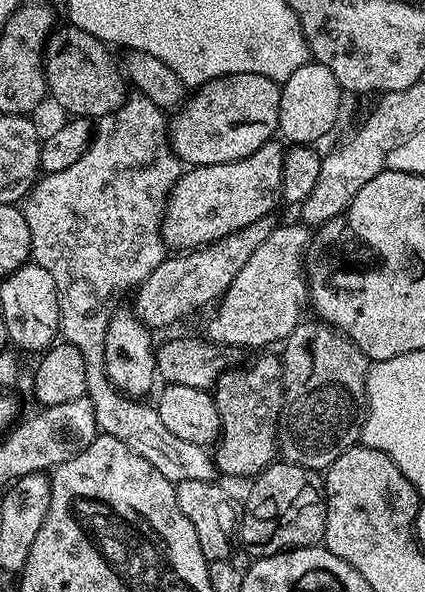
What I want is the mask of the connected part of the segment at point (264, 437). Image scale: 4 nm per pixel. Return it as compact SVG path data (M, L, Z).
M279 356L260 357L257 361L233 367L217 379L214 396L220 416L220 435L214 446L217 470L228 477L255 478L278 457L276 429L280 425L280 406L284 403L284 367Z

